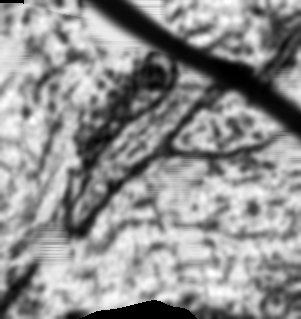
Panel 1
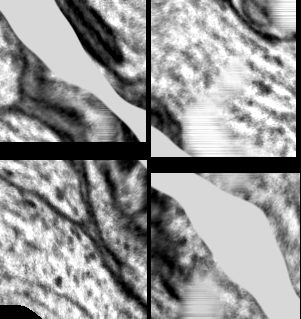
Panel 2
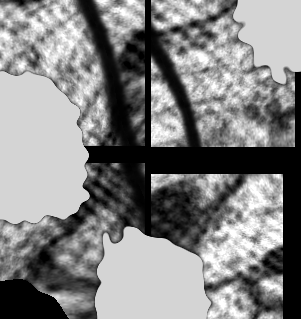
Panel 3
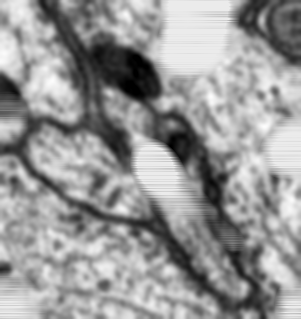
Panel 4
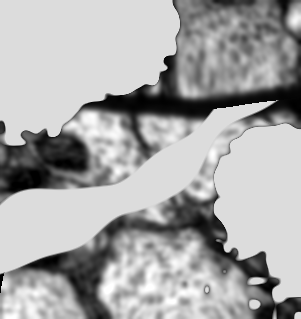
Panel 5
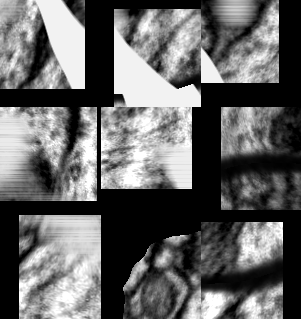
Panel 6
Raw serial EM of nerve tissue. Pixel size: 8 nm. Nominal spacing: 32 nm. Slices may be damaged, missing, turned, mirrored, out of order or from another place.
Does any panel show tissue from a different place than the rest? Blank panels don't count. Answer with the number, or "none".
5

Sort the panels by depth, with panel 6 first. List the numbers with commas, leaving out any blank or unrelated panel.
6, 3, 2, 4, 1

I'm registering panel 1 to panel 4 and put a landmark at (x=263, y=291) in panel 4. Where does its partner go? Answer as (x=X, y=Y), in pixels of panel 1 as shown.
(x=59, y=222)

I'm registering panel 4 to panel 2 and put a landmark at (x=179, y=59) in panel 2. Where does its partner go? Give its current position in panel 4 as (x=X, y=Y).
(x=205, y=84)

